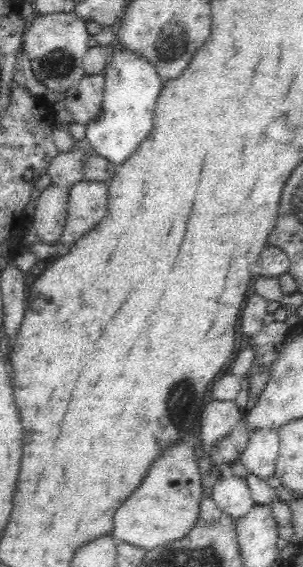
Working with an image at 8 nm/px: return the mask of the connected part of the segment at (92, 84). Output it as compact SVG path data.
M87 73L66 91L64 110L72 120L85 125L97 117L103 101L104 83L103 73Z

